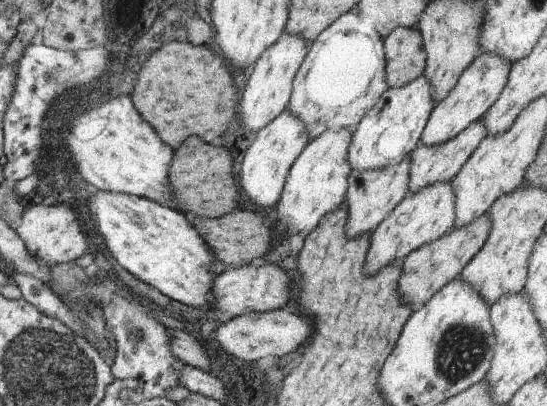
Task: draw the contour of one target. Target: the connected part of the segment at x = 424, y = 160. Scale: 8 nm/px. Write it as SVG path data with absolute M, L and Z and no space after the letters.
M480 120L472 124L467 130L464 130L456 139L450 140L445 144L437 146L425 146L420 144L410 155L410 193L418 193L428 186L452 181L487 137L486 124Z

